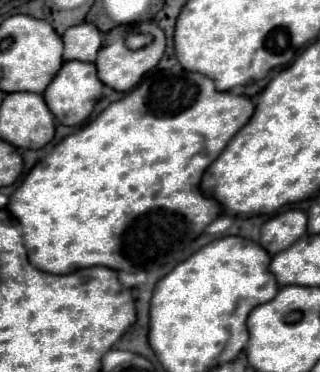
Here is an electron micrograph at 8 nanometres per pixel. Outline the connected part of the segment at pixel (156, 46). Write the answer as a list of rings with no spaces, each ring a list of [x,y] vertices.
[[[140,22],[140,24],[138,24],[138,32],[148,32],[148,34],[152,34],[154,40],[152,40],[148,46],[144,46],[144,48],[130,50],[130,48],[124,44],[124,38],[128,36],[128,26],[118,26],[118,28],[114,28],[114,30],[110,30],[110,32],[106,34],[104,44],[102,44],[100,52],[98,52],[98,58],[96,58],[98,78],[100,78],[106,86],[110,86],[110,88],[114,88],[114,90],[118,90],[118,92],[128,92],[128,90],[132,90],[132,88],[140,82],[140,78],[160,62],[160,58],[162,58],[162,54],[164,54],[166,38],[164,38],[164,32],[158,28],[156,22]]]

